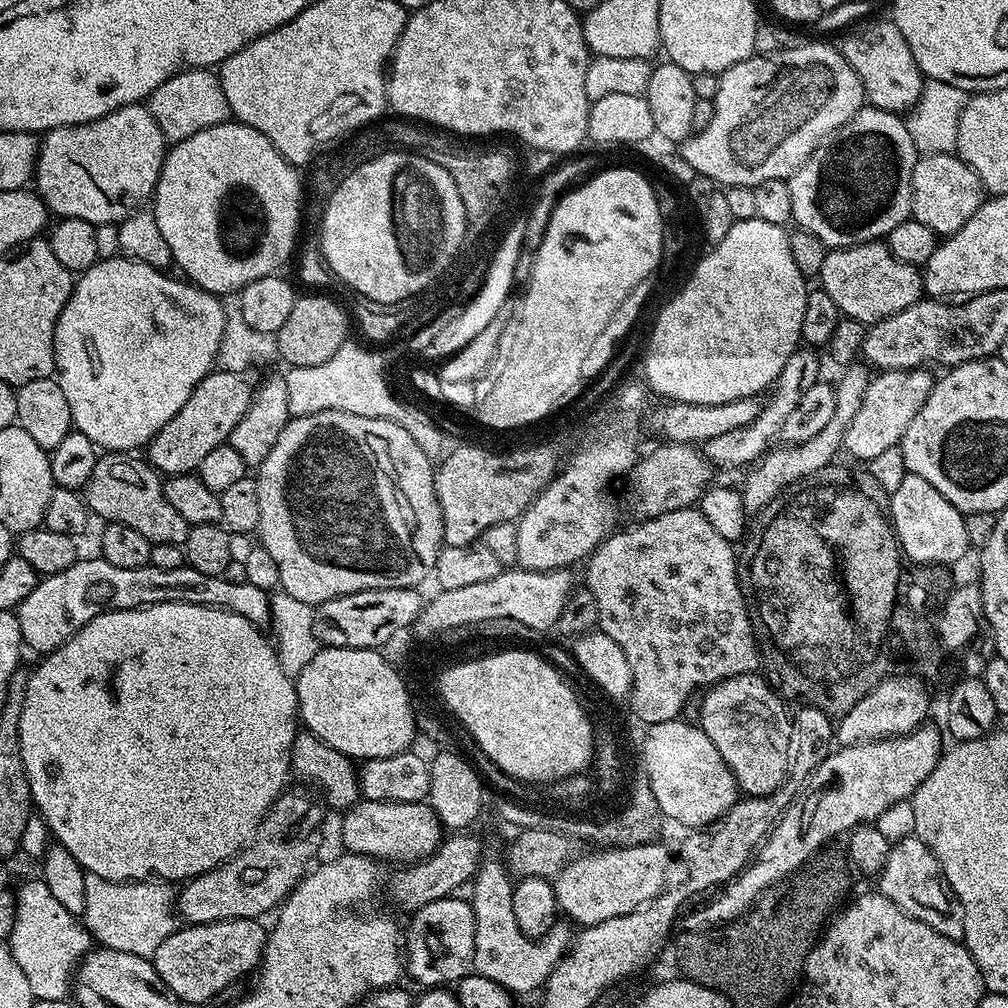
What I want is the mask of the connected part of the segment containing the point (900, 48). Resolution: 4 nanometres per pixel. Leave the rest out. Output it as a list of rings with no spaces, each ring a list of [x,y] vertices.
[[[884,18],[877,24],[867,24],[860,26],[865,28],[857,27],[849,31],[849,36],[844,41],[839,41],[839,50],[846,62],[850,62],[854,74],[858,74],[867,103],[871,107],[897,114],[907,113],[918,102],[926,77],[920,71],[918,62],[914,62],[910,46],[906,46],[906,38],[902,38],[902,30],[898,30],[891,19]]]

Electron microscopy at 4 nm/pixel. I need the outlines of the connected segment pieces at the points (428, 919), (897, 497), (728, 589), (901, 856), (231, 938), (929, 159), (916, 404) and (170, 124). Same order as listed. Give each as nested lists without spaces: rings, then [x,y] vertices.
[[[455,895],[444,897],[438,902],[430,902],[417,912],[411,913],[412,920],[406,924],[406,972],[425,989],[455,985],[463,976],[473,971],[474,958],[474,910],[467,899],[456,900]]]
[[[908,472],[902,478],[898,488],[890,493],[890,519],[900,545],[900,551],[905,557],[912,559],[913,565],[943,564],[952,566],[955,560],[960,560],[970,551],[968,535],[966,534],[965,513],[956,507],[926,478],[918,478],[918,474]]]
[[[699,507],[670,510],[670,514],[658,514],[633,525],[625,532],[613,531],[593,549],[586,560],[586,587],[594,594],[599,631],[614,638],[622,646],[626,662],[630,662],[630,705],[641,725],[647,726],[677,719],[683,713],[680,711],[684,703],[696,691],[699,693],[731,676],[755,673],[761,649],[736,573],[737,549],[710,527]]]
[[[915,834],[903,837],[889,847],[888,857],[884,868],[878,873],[878,880],[880,895],[890,898],[894,906],[901,908],[907,916],[918,918],[918,922],[933,926],[963,925],[962,906],[946,882],[938,858],[934,858],[931,850]]]
[[[219,920],[209,924],[177,927],[166,938],[154,957],[156,973],[177,1000],[188,1004],[204,1004],[224,992],[247,972],[255,973],[264,955],[266,928],[254,920]]]
[[[955,154],[921,155],[914,166],[912,175],[912,214],[911,219],[930,226],[937,237],[953,236],[959,228],[966,226],[968,219],[984,203],[986,193],[978,174],[967,162]]]
[[[927,367],[910,370],[877,371],[866,386],[866,394],[862,394],[862,406],[850,421],[846,430],[843,451],[853,456],[853,461],[869,462],[880,454],[897,447],[900,439],[906,434],[906,426],[914,422],[914,414],[922,410],[926,398],[934,383]]]
[[[190,68],[171,76],[158,90],[154,90],[146,101],[148,113],[158,122],[165,141],[185,140],[198,130],[218,126],[229,119],[230,113],[226,94],[222,94],[222,82],[215,71],[207,68]]]

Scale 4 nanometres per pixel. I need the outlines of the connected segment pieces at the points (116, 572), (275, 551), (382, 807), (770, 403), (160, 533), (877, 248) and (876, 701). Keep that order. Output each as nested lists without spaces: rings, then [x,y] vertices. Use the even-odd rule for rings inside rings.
[[[103,558],[96,560],[77,559],[74,566],[62,570],[62,574],[54,574],[41,579],[38,586],[34,586],[34,594],[30,594],[22,601],[19,608],[15,609],[16,621],[20,627],[20,639],[28,644],[39,654],[47,654],[55,648],[61,648],[70,637],[86,622],[90,622],[98,614],[113,612],[114,610],[130,610],[131,608],[145,608],[151,604],[162,602],[182,602],[194,606],[210,606],[211,608],[225,608],[228,612],[242,614],[257,626],[269,623],[269,593],[258,590],[258,586],[250,586],[248,582],[226,582],[224,575],[211,576],[202,574],[202,570],[194,570],[187,566],[178,570],[158,570],[154,565],[148,564],[145,568],[122,570],[122,566],[110,566]]]
[[[322,410],[318,414],[294,416],[288,425],[278,434],[278,442],[266,454],[264,461],[258,465],[254,479],[258,486],[258,529],[259,547],[270,553],[274,563],[278,565],[278,578],[282,592],[290,598],[315,606],[330,598],[338,598],[346,594],[354,594],[362,590],[378,590],[379,588],[416,588],[424,579],[433,575],[436,559],[442,547],[442,510],[436,497],[436,478],[433,461],[410,438],[410,434],[398,422],[382,418],[366,418],[362,414],[346,414],[346,410]]]
[[[361,799],[359,802],[352,805],[351,808],[347,809],[343,813],[344,821],[340,824],[340,840],[344,843],[343,851],[345,853],[354,855],[354,856],[371,856],[373,860],[377,862],[385,862],[384,860],[404,860],[400,862],[415,862],[418,860],[425,860],[427,856],[432,855],[437,848],[440,847],[442,843],[442,825],[439,818],[436,816],[434,809],[431,808],[428,802],[421,802],[415,804],[414,802],[370,802],[366,799]]]
[[[800,346],[790,354],[790,358],[786,358],[786,366],[782,366],[780,377],[777,378],[771,389],[771,392],[773,391],[772,397],[766,400],[766,403],[761,407],[758,418],[754,418],[754,422],[750,422],[750,426],[729,430],[719,438],[710,438],[703,444],[702,451],[709,464],[717,469],[740,467],[743,469],[745,466],[755,464],[764,455],[770,446],[768,439],[775,432],[777,435],[778,429],[790,414],[790,410],[794,410],[794,406],[798,406],[798,402],[806,394],[806,390],[810,390],[810,386],[814,386],[821,379],[820,360],[815,355],[819,356],[811,347]]]
[[[110,451],[97,455],[94,470],[90,470],[90,478],[82,489],[89,513],[93,517],[101,516],[101,521],[109,524],[125,524],[133,530],[138,530],[138,534],[142,534],[142,538],[146,538],[152,545],[179,544],[183,546],[190,527],[186,518],[182,518],[182,514],[178,514],[178,510],[174,510],[174,506],[170,506],[170,502],[166,502],[161,473],[157,472],[147,459],[140,457],[139,460],[136,456],[139,455]]]
[[[878,240],[853,248],[831,249],[822,262],[818,284],[830,298],[834,298],[834,306],[838,306],[841,317],[857,320],[865,326],[906,310],[906,306],[917,304],[925,295],[921,269],[894,258],[887,243]]]
[[[889,674],[874,685],[848,713],[839,717],[834,728],[835,743],[840,746],[864,744],[868,740],[883,740],[885,736],[901,736],[921,727],[928,712],[928,692],[924,689],[925,681],[919,675],[911,675]]]

